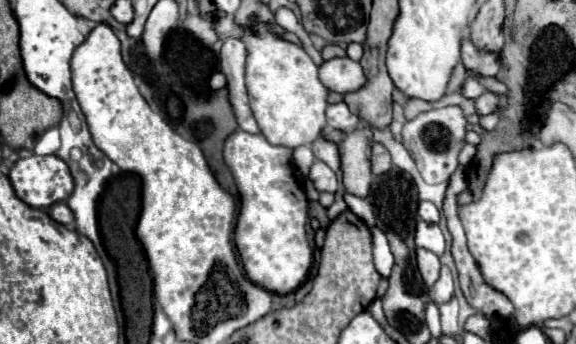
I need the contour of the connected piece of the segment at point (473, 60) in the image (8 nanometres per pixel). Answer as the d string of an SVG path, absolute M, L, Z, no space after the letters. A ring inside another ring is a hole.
M469 38L463 40L461 60L467 70L477 70L485 76L495 76L499 72L499 56L495 52L485 52L475 48L475 44Z

